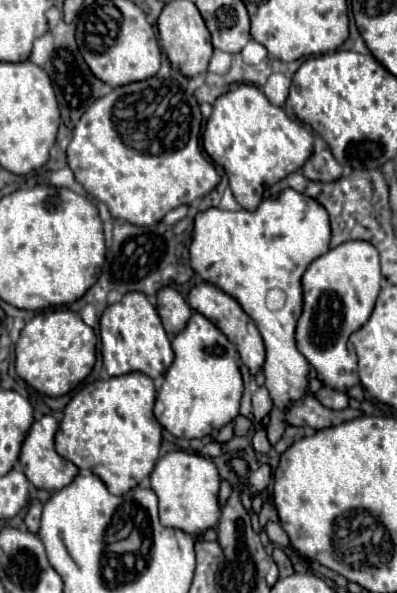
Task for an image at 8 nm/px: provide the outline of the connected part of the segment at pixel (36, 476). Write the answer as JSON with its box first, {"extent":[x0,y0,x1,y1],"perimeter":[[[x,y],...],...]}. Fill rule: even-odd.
{"extent":[18,414,78,492],"perimeter":[[[44,414],[40,420],[34,420],[26,438],[24,438],[24,444],[20,450],[20,460],[18,460],[26,478],[36,488],[44,488],[48,492],[56,492],[56,490],[68,486],[68,482],[72,482],[72,478],[78,474],[78,468],[72,462],[68,462],[56,454],[56,450],[54,450],[56,430],[58,430],[58,422],[52,414]]]}

